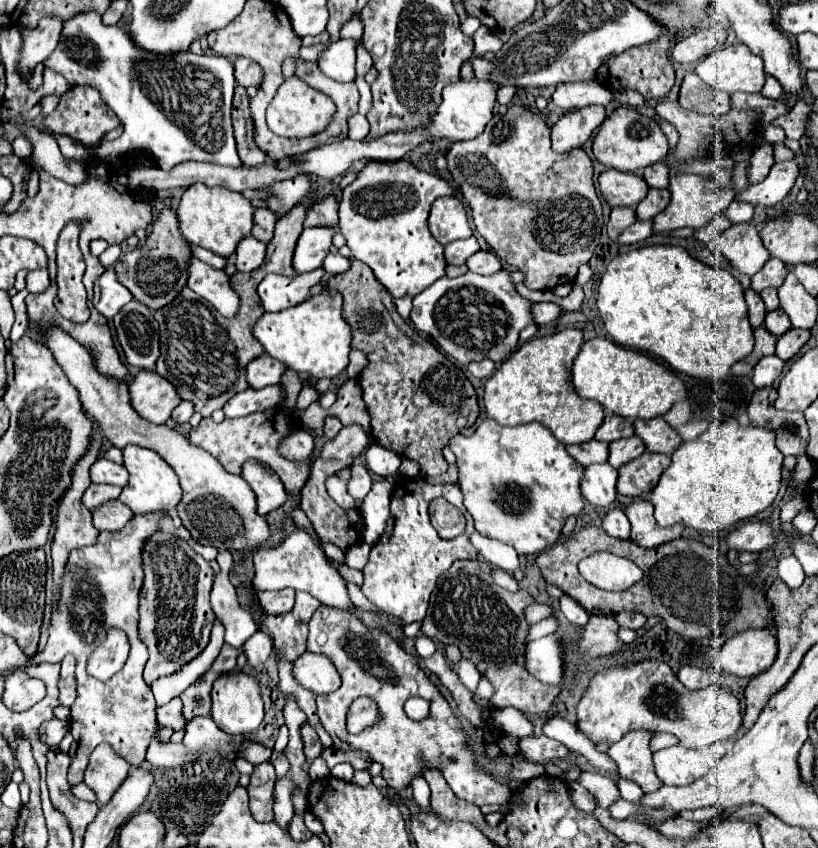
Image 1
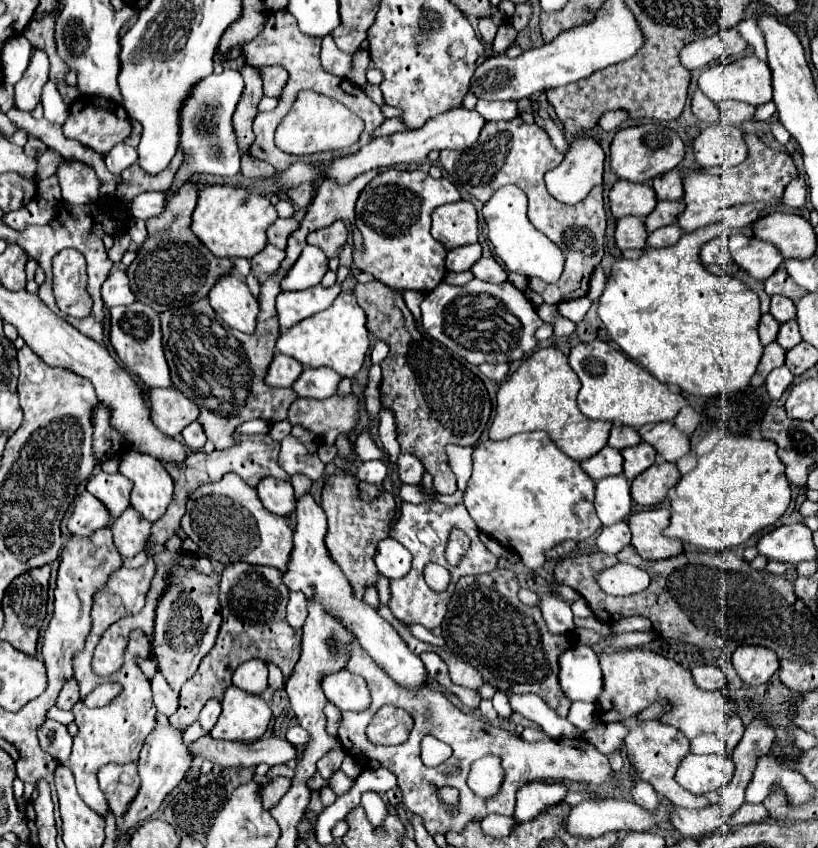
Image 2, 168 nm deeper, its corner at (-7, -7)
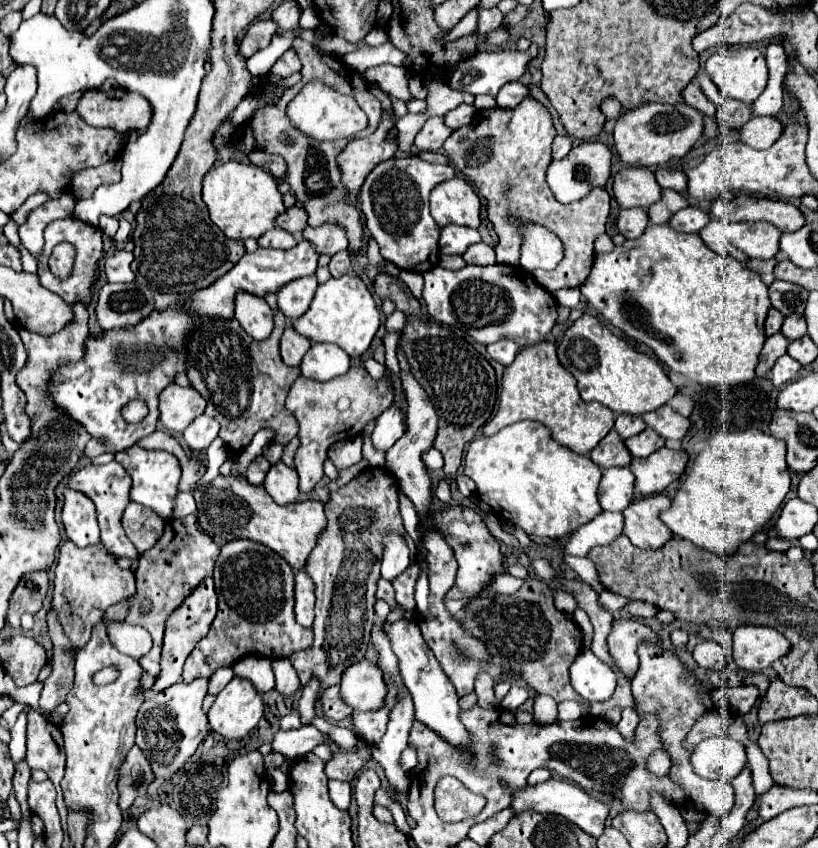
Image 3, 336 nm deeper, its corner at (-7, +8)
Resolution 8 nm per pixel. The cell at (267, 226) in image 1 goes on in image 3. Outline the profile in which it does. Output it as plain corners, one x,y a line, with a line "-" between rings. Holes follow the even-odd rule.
291,207
275,219
275,225
289,231
291,235
301,235
301,231
307,227
307,213
301,207

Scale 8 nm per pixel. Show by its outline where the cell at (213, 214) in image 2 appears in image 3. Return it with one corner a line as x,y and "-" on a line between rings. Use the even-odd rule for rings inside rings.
229,161
213,167
203,179
203,201
209,207
211,221
231,239
259,239
263,233
275,227
275,217
279,217
287,207
283,205
283,193
277,189
279,183
265,169
251,165
247,161

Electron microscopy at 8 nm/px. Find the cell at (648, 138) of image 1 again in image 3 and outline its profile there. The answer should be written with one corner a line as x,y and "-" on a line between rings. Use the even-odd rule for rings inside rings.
645,103
625,111
615,125
615,149
623,163
633,167
657,167
669,159
685,157
703,135
703,115
689,105

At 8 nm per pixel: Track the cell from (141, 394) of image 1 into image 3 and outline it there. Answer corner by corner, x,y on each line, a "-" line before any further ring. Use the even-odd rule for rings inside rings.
171,383
159,395
159,419
167,431
183,433
199,415
203,415
205,405
207,401
193,387

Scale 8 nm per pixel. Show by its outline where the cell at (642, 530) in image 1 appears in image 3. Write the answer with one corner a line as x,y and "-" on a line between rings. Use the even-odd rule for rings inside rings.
649,495
645,499
633,501
629,509
623,511
625,529
623,533
639,549
661,549
669,539
671,531
661,523
659,513
669,509
671,501
665,495

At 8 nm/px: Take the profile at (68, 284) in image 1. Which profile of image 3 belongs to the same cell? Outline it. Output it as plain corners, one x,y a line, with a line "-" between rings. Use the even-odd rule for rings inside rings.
61,243
59,247
53,249
53,255
49,259
49,267
57,277
67,277
73,265
73,247
67,243

